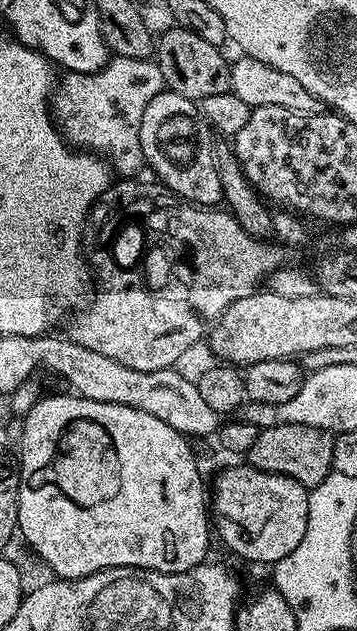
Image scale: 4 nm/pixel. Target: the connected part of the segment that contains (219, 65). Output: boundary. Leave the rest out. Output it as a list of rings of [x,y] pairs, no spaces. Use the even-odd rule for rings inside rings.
[[[171,25],[170,30],[166,30],[156,38],[156,61],[162,73],[163,83],[169,89],[175,90],[180,96],[201,100],[204,96],[217,96],[219,92],[230,90],[230,62],[222,55],[223,51],[219,47],[208,44],[204,36],[196,36],[196,32],[188,32],[182,26]]]

